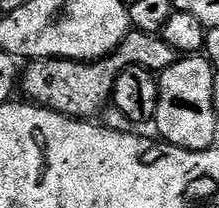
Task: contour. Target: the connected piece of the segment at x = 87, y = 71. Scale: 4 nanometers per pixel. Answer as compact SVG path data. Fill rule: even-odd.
M133 29L113 54L93 63L72 59L37 59L28 62L21 71L21 91L37 107L48 107L50 111L68 115L71 119L91 121L102 116L108 108L113 85L125 69L144 67L147 71L158 73L169 69L169 65L173 65L176 58L173 45L165 42L162 34L154 35Z

